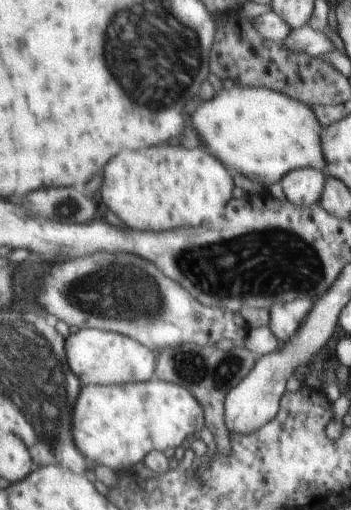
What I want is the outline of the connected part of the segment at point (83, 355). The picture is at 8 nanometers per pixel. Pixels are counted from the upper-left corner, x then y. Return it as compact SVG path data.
M80 328L80 331L68 337L65 342L65 351L69 367L72 368L81 385L116 385L139 384L155 378L155 353L137 340L124 337L124 335L111 330L97 328Z

